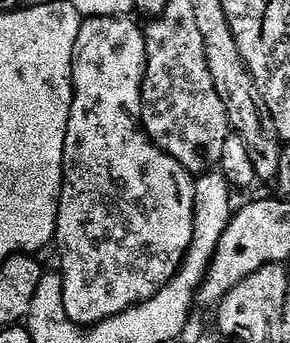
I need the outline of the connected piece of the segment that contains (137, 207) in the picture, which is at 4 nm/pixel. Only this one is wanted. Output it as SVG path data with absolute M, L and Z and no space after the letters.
M129 16L122 17L88 17L80 27L80 35L76 39L74 48L74 98L72 111L68 119L66 140L64 147L64 167L62 168L62 194L58 200L58 226L54 232L56 246L62 252L62 293L60 300L70 322L79 327L93 327L102 321L112 319L152 299L168 284L174 280L186 252L194 241L194 183L195 178L171 157L170 154L155 145L142 127L142 84L146 78L146 34L143 26L137 25Z

